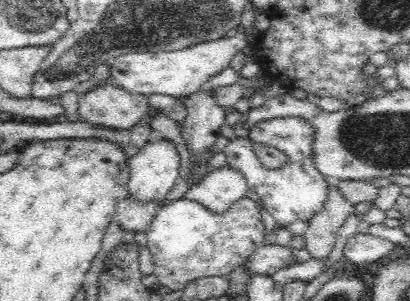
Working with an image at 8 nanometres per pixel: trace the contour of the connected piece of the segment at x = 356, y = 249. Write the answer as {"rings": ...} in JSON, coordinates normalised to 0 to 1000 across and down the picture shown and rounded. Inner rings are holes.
{"rings":[[[898,771],[868,774],[841,807],[837,847],[854,884],[907,877],[939,864],[939,854],[961,827],[956,804],[917,791]]]}

